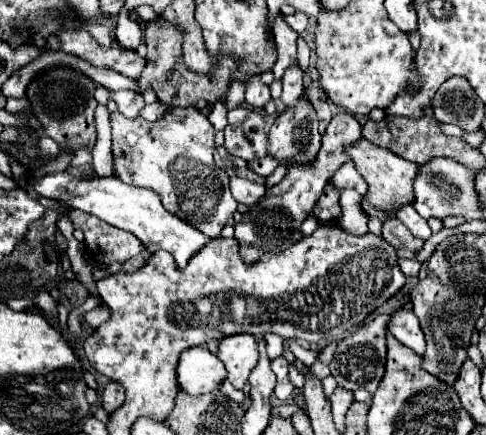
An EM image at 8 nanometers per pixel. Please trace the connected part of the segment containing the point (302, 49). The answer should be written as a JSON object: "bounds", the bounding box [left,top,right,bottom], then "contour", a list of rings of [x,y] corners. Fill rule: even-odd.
{"bounds":[297,38,310,72],"contour":[[[297,38],[297,59],[299,66],[304,72],[310,70],[310,48],[303,40],[303,38]]]}

